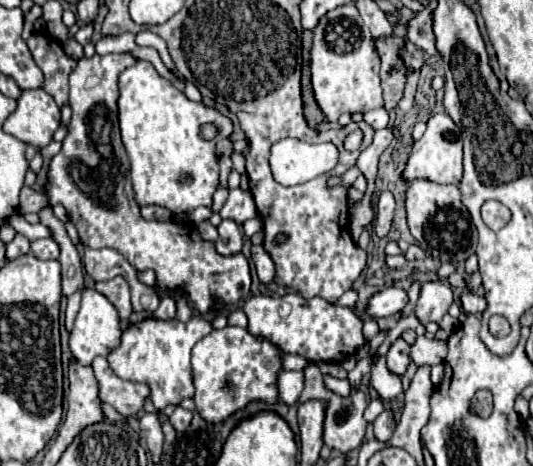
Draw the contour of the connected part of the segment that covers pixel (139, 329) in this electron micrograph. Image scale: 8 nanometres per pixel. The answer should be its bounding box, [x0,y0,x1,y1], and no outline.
[108,316,212,410]

